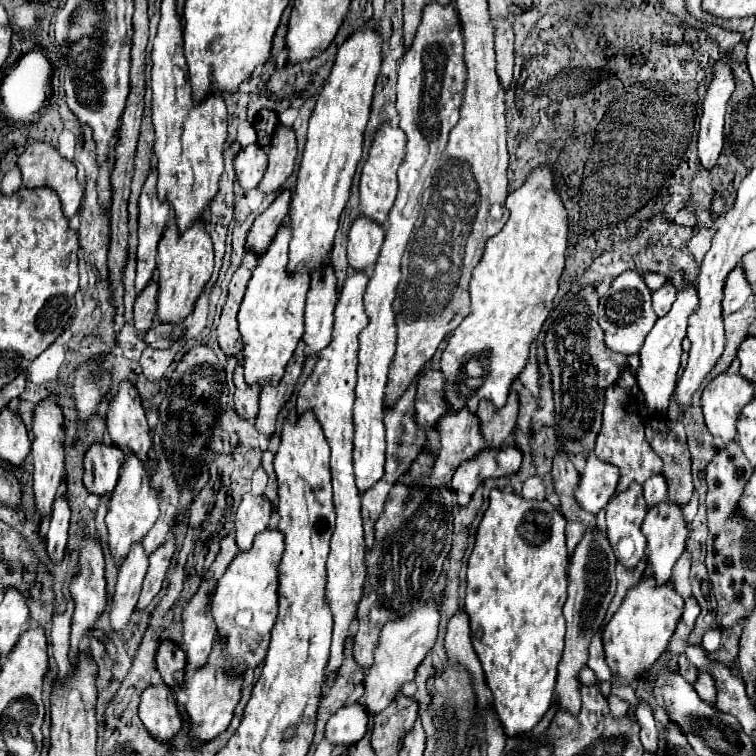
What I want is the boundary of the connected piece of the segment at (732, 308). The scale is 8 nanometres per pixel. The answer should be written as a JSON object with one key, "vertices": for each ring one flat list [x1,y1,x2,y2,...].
{"vertices":[[737,266,725,282,725,298,723,298,723,316,729,316,733,312,737,312,747,298,751,296,751,286,747,284,745,276,743,276,743,268]]}

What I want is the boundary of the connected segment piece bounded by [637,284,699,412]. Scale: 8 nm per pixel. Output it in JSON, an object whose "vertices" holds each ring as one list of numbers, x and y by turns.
{"vertices":[[687,284,687,288,677,292,677,300,671,308,669,314,665,314,663,318,659,318,653,326,653,330,649,332,643,348,641,348,641,366,637,370,637,382,639,388,645,394,647,406,653,412,665,412,669,406,669,398,675,390,675,382,677,382,677,372,679,372,679,362,681,362,681,342,687,338,687,318,691,318,691,314,695,310,699,310,699,300,697,300,697,286,695,284]]}

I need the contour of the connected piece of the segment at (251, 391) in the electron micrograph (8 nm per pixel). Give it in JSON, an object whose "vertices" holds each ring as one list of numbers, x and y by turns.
{"vertices":[[239,364,235,368,233,374,233,382,235,382,235,410,239,416,255,420,257,416,257,408,259,408,259,392,261,386,255,384,255,388,247,388,247,382,243,380,243,364]]}

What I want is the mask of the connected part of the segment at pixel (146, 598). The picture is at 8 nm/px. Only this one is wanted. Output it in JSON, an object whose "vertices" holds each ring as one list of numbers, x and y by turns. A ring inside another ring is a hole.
{"vertices":[[171,536,165,544,161,544,149,556,151,566,149,566,149,572,147,572,145,582,143,582,143,590,141,590,141,596,139,596,139,602,137,602,137,610,145,610,153,602,157,592,161,590,165,574,167,574,167,570,171,566,173,552,175,552,175,536]]}

